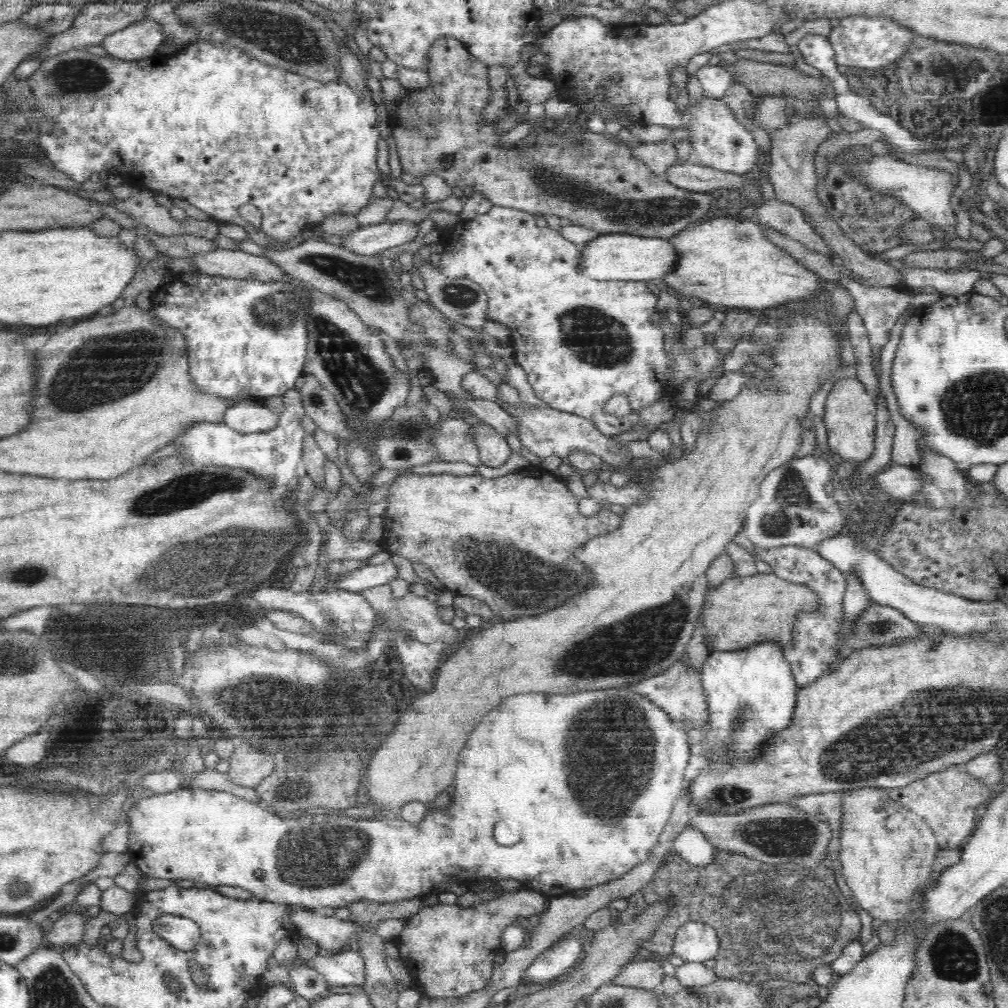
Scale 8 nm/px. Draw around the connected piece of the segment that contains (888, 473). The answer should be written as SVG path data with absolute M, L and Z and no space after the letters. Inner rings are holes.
M893 463L877 472L875 479L876 487L882 487L890 493L890 496L900 498L916 497L928 482L932 482L930 477L926 479L916 467Z

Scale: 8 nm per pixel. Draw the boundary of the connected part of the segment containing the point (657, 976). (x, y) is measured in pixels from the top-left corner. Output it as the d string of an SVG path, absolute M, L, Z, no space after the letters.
M641 958L622 968L622 972L612 982L656 989L660 988L664 978L666 978L666 971L662 962Z

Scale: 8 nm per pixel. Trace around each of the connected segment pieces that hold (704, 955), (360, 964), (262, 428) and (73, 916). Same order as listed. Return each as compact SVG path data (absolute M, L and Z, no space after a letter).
M690 921L677 928L671 953L686 962L715 958L721 948L717 929L706 923Z
M352 949L330 957L317 955L306 964L316 969L328 985L363 986L366 980L366 959L359 950Z
M250 402L230 408L224 420L225 426L238 434L270 432L279 426L279 414L276 411L268 407L256 406Z
M81 908L68 913L60 913L57 919L48 924L46 938L58 949L81 944L86 936L86 926L92 920Z

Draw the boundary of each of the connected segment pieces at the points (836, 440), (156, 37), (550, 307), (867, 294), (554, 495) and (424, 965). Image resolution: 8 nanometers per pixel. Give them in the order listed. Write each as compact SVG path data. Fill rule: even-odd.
M842 379L834 384L825 404L824 422L831 452L842 460L864 464L876 450L875 402L864 385L856 379Z
M148 16L120 32L108 35L101 46L115 59L124 61L156 57L162 30L162 23Z
M496 206L486 214L476 215L474 220L462 222L445 235L438 269L448 277L465 277L482 286L489 298L487 320L506 324L520 337L516 349L517 364L522 366L537 397L558 411L589 419L607 435L615 435L638 426L643 422L640 412L662 402L664 397L672 410L684 411L677 401L677 394L684 384L691 384L698 390L704 382L712 384L728 374L724 367L728 354L722 353L718 345L706 342L686 345L685 331L678 330L666 316L664 324L660 322L662 312L656 308L658 298L642 281L598 281L588 276L584 267L584 247L564 238L558 229L536 226L534 218L534 215ZM666 324L672 332L670 350ZM616 394L628 396L632 414L624 418L608 418L600 412L604 400Z
M841 279L840 282L845 282L852 295L854 295L858 316L863 320L864 328L867 330L873 350L882 348L888 342L891 329L908 306L912 305L919 309L924 305L929 306L937 302L942 297L940 292L913 294L897 286L864 286L861 282L848 279Z
M533 466L522 473L492 479L482 478L477 473L462 476L405 474L392 482L388 496L390 505L379 520L385 536L380 539L382 548L412 562L427 564L447 591L478 598L504 620L542 616L590 592L590 588L596 586L596 578L592 578L594 572L578 560L574 552L598 536L614 534L624 523L624 516L610 509L603 508L596 516L582 516L576 506L577 497L564 486L564 481Z
M524 888L513 892L503 891L500 896L491 899L478 899L477 904L468 909L437 903L435 906L420 908L418 914L406 920L404 930L392 941L404 966L424 986L426 996L430 999L458 999L482 990L489 983L494 968L494 956L498 958L498 954L503 952L500 944L504 930L520 916L534 920L547 911L550 904L551 898Z

